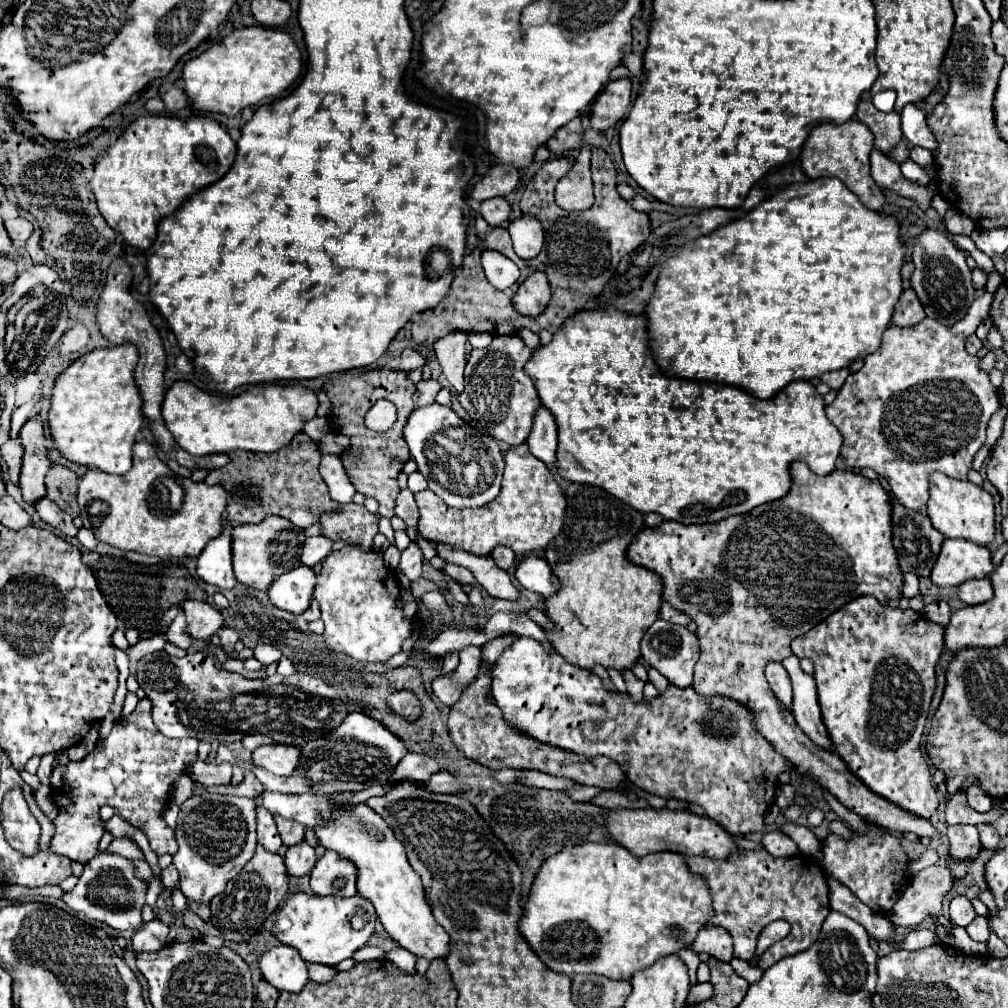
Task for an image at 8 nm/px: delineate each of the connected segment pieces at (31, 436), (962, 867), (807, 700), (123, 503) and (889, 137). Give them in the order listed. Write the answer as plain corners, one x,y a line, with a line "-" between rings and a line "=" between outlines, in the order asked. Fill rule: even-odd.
38,416
28,420
20,430
20,442
24,448
22,456
22,472
20,472
20,490
22,498
28,504
36,504
42,496
46,496
44,478
50,468
50,460
46,458
46,436
=
948,856
948,860
946,860
946,866
948,866
948,870
952,872
952,880
954,880
954,882
962,880
962,878
968,874
968,862
970,862
970,860
956,862
952,856
=
790,656
790,658
782,660
782,666
786,668
786,672
792,680
792,690
794,690
792,714
796,718
796,724
806,732
806,736
810,736
810,740
814,740
814,744
832,752
834,748
830,744
830,738
826,736
826,728
824,728
822,716
820,716
814,678
810,674
802,672
798,656
=
136,442
134,454
132,454
132,470
114,476
106,474
102,470
88,470
78,486
78,506
80,506
80,518
84,528
92,530
94,536
110,544
114,548
120,548
124,552
140,552
140,554
152,554
160,558
196,558
204,546
220,536
222,532
222,520
226,510
226,490
222,486
208,486
204,482
190,482
184,478
178,478
178,488
182,488
182,504
174,504
172,490
168,488
168,482
176,482
176,476
172,470
158,458
156,448
150,442
=
864,92
860,96
856,118
870,128
870,132
874,134
874,146
884,154
888,154
902,138
900,114
898,112
884,114
884,112
876,110
872,104
870,92

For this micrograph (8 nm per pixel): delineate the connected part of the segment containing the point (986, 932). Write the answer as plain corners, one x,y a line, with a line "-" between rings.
976,916
972,924
968,924
966,932
970,934
972,940
978,940
978,942
988,942
988,936
990,936
990,928
988,928
988,920
984,916

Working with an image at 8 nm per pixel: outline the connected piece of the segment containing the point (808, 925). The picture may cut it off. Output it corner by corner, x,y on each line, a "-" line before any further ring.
738,850
724,860
690,856
686,858
686,864
690,872
700,876
710,888
714,918
708,924
720,926
732,934
734,958
752,960
758,934
770,922
786,920
792,926
790,934
782,938
782,942
772,944
766,950
766,956
760,958
760,968
764,970
784,956
810,948
816,942
822,922
830,912
824,870
808,856
798,854
792,858
774,858
766,850

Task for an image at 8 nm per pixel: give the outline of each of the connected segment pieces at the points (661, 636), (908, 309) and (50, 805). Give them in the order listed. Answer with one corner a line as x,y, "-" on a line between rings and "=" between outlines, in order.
658,618
644,634
642,642
640,642
640,652
642,658
648,666
656,668
660,674
664,674
674,686
678,688
688,688
692,686
692,670
694,664
698,660
698,638
696,634
688,632
688,628
670,624
662,618
=
908,288
902,292
896,308
894,308
894,314
892,314
892,324
894,326
912,326
912,324
918,324
918,320
924,320
926,314
922,312
922,306
918,304
918,298
914,296
914,290
=
42,784
36,792
36,802
38,802
38,806
40,806
40,810
52,820
52,818
56,818
58,814
58,810
56,810
56,804
54,804
54,798
52,798
52,790
50,790
50,786
46,786
46,784

